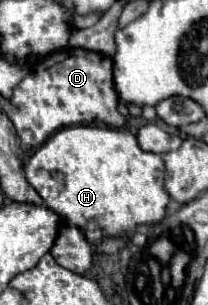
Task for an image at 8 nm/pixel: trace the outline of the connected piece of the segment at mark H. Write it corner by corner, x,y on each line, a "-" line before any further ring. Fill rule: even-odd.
67,126
57,130
27,162
25,176
43,198
45,206
63,216
71,226
79,226
89,242
105,236
123,236
139,224
153,224
165,216
169,194
163,188
163,158
145,152
137,144
137,136
121,128
103,126

